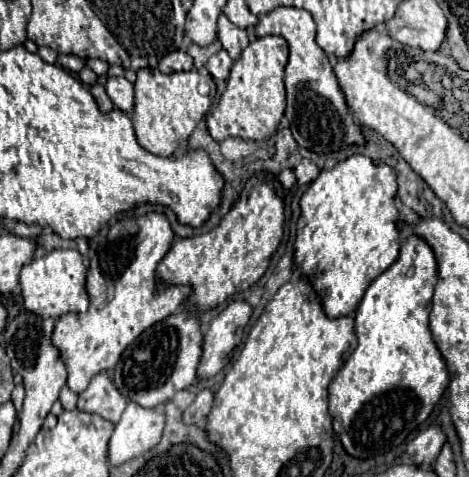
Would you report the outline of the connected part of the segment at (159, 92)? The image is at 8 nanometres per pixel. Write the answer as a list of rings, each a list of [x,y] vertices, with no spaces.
[[[142,68],[134,82],[134,130],[138,144],[156,154],[170,156],[184,146],[196,124],[206,116],[216,96],[216,84],[210,75],[200,74],[195,68],[189,71],[162,74],[154,68]]]

